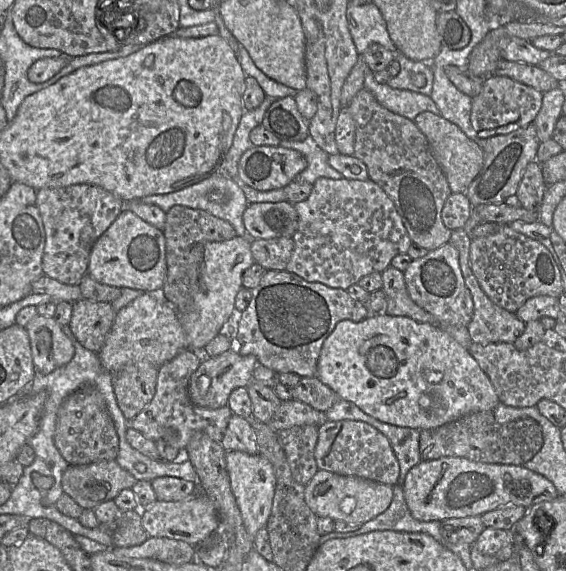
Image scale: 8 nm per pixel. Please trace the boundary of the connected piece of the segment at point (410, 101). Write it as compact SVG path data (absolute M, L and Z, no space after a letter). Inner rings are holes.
M368 66L364 70L364 88L369 90L375 99L385 108L414 120L421 112L432 112L440 115L440 110L430 96L390 87L375 80L375 72Z

